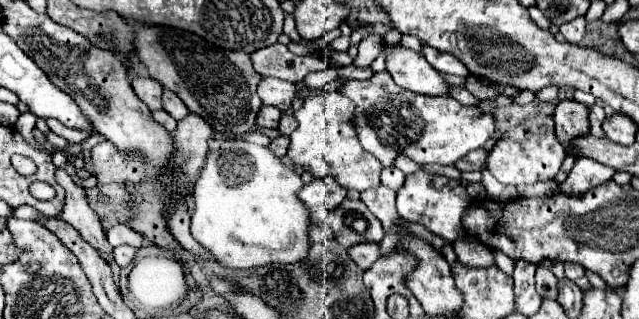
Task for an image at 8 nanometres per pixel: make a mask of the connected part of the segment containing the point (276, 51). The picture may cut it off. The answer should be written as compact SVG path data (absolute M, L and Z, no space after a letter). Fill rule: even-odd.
M276 43L264 49L258 49L250 55L254 69L262 77L278 77L284 81L300 83L308 73L312 71L324 71L324 69L338 69L334 61L324 61L320 55L308 55L298 57L288 51L286 45Z

